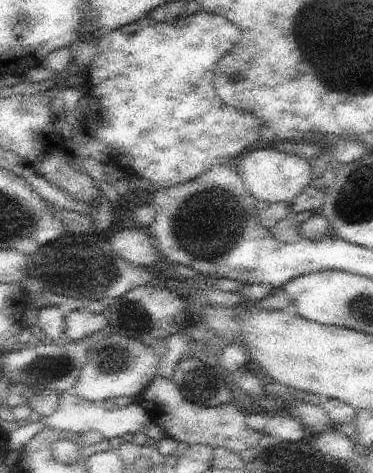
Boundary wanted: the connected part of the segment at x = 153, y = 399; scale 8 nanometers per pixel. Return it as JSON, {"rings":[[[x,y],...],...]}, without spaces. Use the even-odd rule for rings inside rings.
{"rings":[[[156,375],[150,384],[133,398],[133,402],[142,405],[148,416],[162,429],[166,436],[188,443],[189,446],[208,445],[213,449],[224,447],[235,453],[244,453],[250,447],[256,447],[263,434],[251,429],[246,423],[247,415],[236,403],[226,403],[217,407],[207,407],[184,398],[180,387],[172,380]]]}

